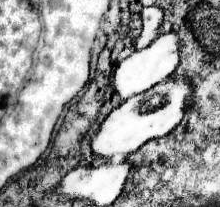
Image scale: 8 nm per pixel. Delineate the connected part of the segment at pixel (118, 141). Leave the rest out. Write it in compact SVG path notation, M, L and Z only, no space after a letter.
M166 79L142 95L134 95L120 107L112 109L110 115L100 123L100 127L90 137L90 147L96 157L108 163L124 161L130 153L138 151L146 141L168 135L182 119L184 107L190 99L190 85L184 79Z

